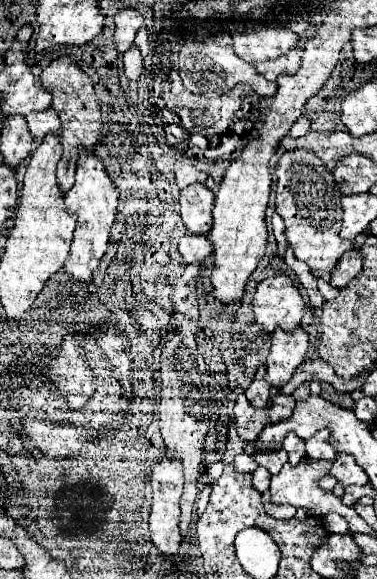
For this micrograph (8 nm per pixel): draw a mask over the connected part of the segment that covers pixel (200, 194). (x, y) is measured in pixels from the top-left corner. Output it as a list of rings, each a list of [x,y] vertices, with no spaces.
[[[193,184],[181,190],[181,198],[179,198],[181,218],[191,234],[209,232],[209,228],[213,226],[213,218],[211,218],[213,202],[215,202],[215,194],[203,184]]]

